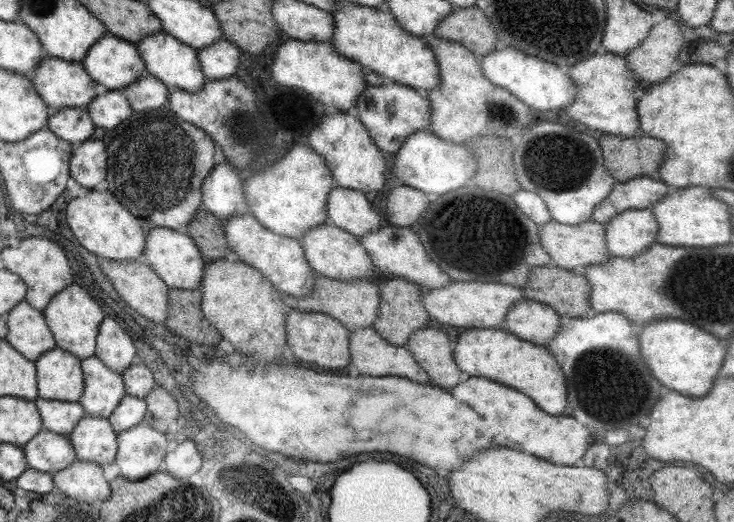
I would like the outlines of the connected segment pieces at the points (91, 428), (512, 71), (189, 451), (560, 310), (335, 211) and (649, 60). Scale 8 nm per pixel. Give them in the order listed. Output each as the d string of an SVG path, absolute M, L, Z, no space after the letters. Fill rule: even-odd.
M84 414L71 429L69 436L77 461L111 464L116 453L116 432L103 417Z
M501 44L487 56L477 56L485 78L495 86L504 88L524 105L535 110L561 110L571 104L576 97L576 86L572 80L555 64L547 64L543 60L531 58L515 48L503 48Z
M181 440L178 445L165 453L163 462L165 462L165 472L176 479L187 478L201 466L201 456L195 450L191 440Z
M553 265L535 266L525 286L521 288L523 298L550 306L562 319L587 317L592 314L590 292L592 286L588 280L577 271L570 271Z
M338 186L327 195L325 214L328 222L358 239L382 223L363 193Z
M667 16L651 27L647 38L639 46L622 57L643 85L663 82L678 66L677 58L683 39L677 23Z

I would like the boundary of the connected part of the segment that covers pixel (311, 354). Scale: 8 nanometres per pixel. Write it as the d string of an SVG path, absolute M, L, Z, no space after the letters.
M287 309L285 322L287 344L297 358L321 368L345 368L350 364L348 338L351 332L337 320L321 313Z

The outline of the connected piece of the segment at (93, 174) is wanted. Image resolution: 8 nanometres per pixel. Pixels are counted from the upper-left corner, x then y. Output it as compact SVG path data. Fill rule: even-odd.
M87 139L85 142L70 144L69 176L79 186L93 190L106 177L107 154L99 140Z

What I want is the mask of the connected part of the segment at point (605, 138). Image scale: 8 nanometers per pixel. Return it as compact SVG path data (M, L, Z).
M601 134L597 136L605 170L623 183L632 177L656 177L664 161L665 144L647 135L631 137Z

